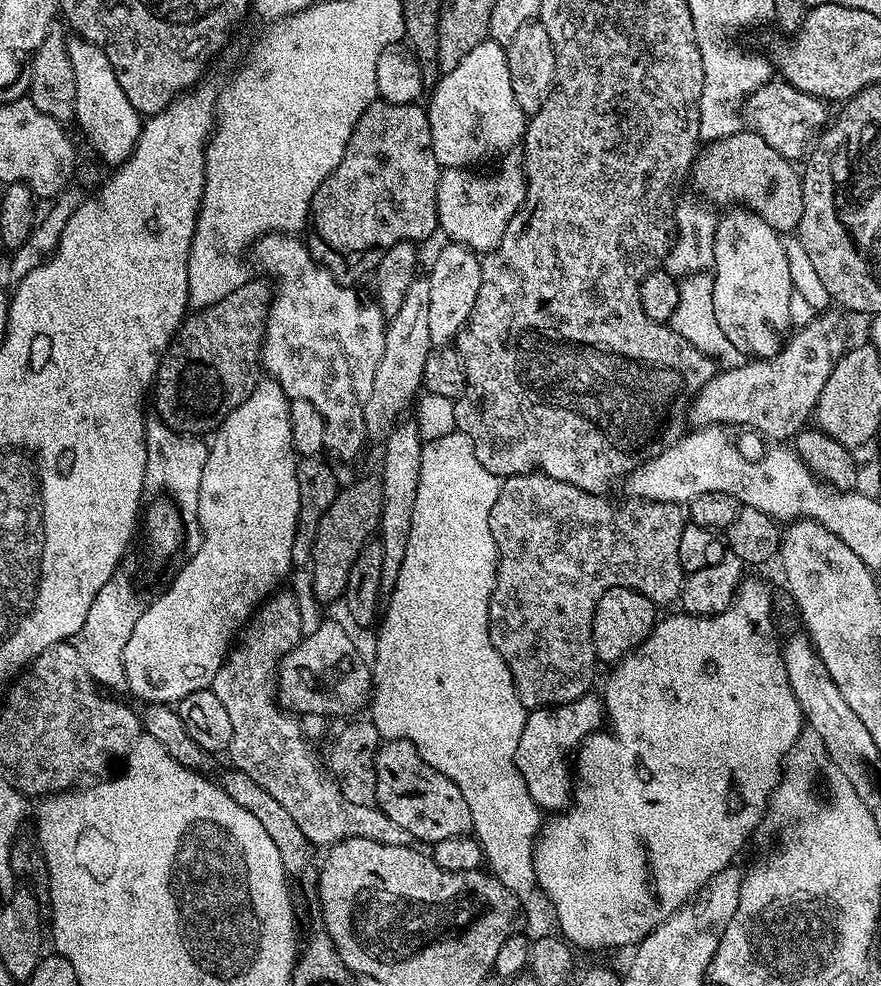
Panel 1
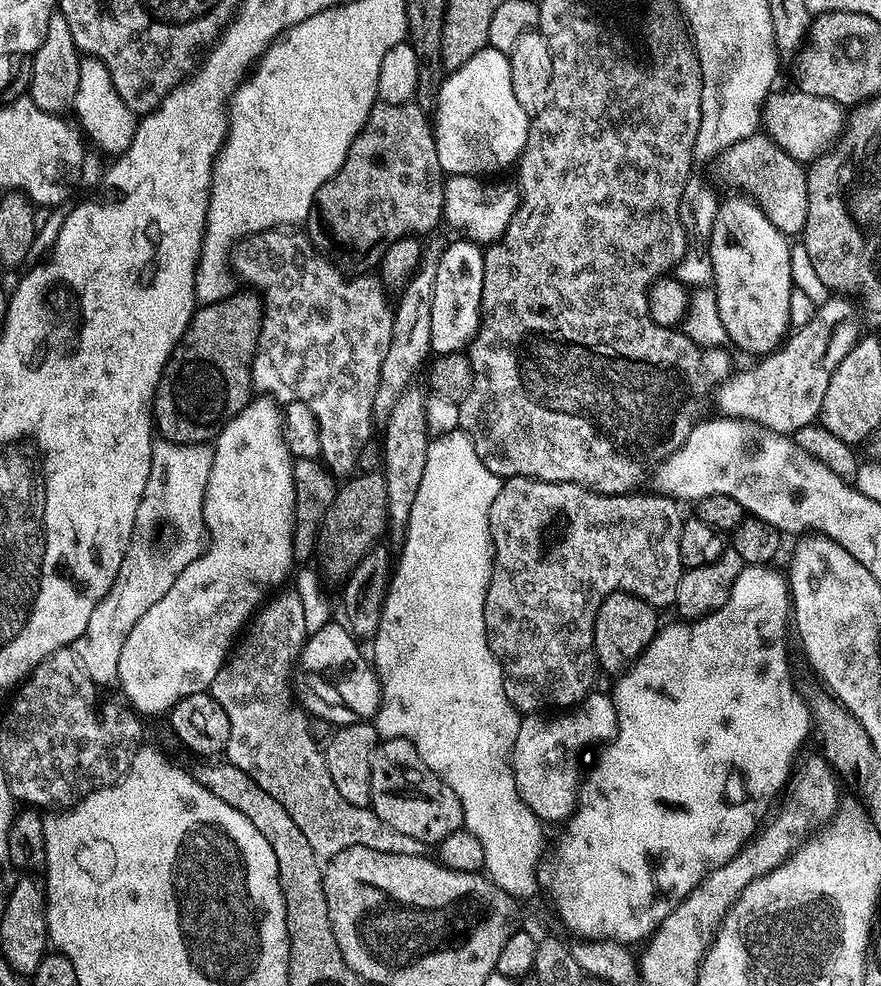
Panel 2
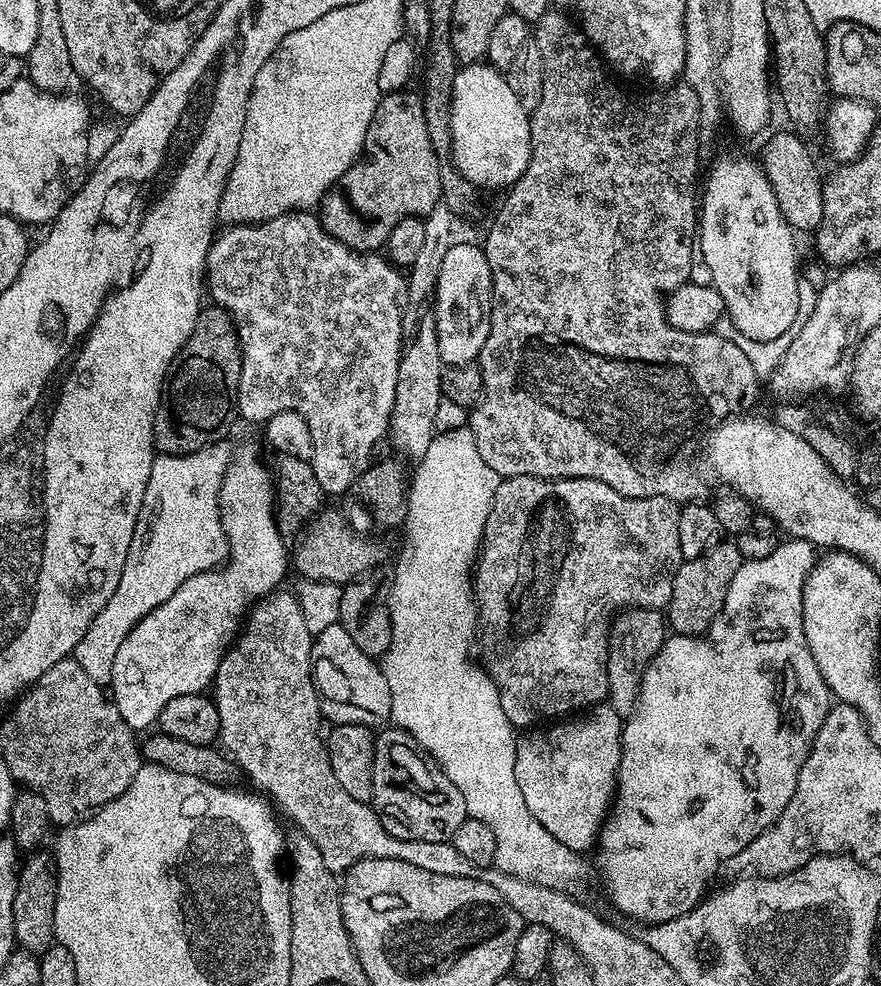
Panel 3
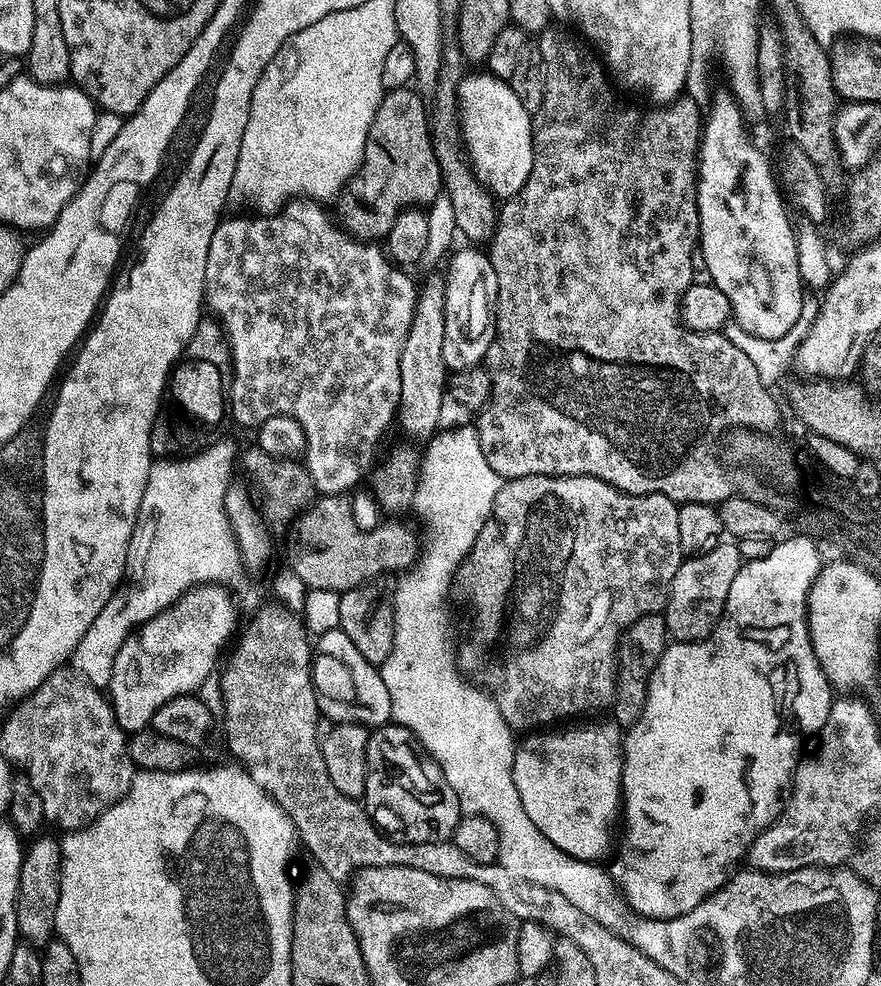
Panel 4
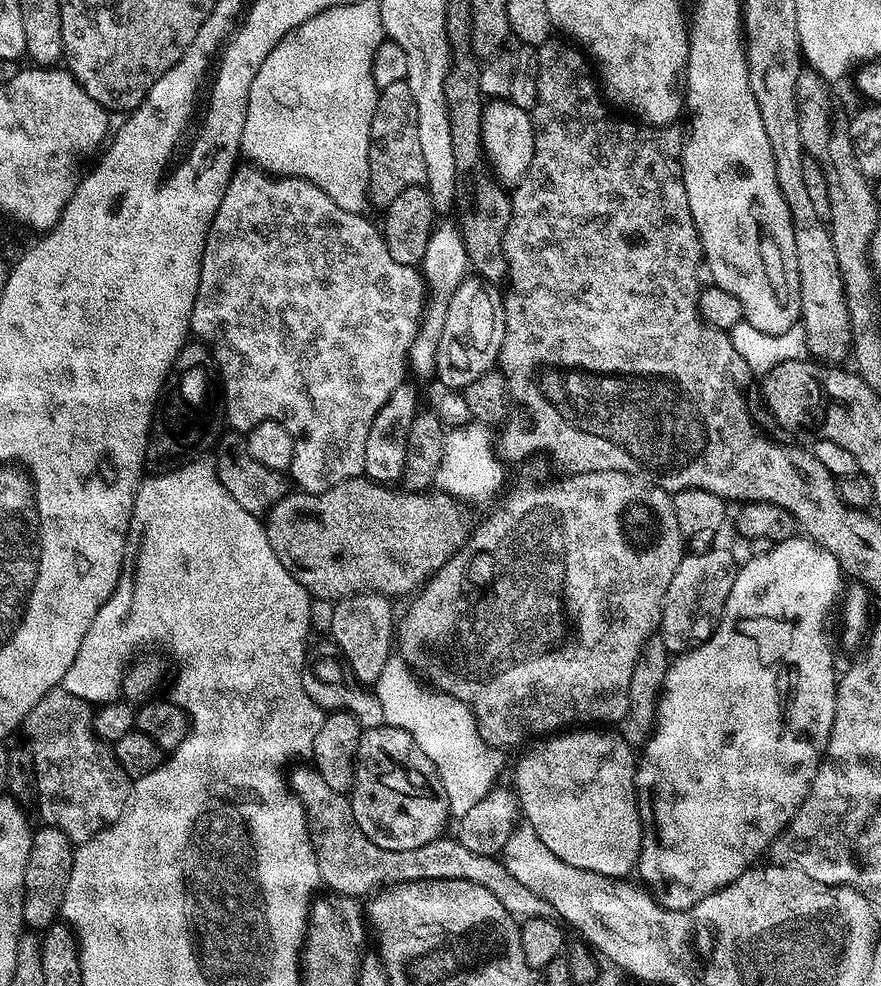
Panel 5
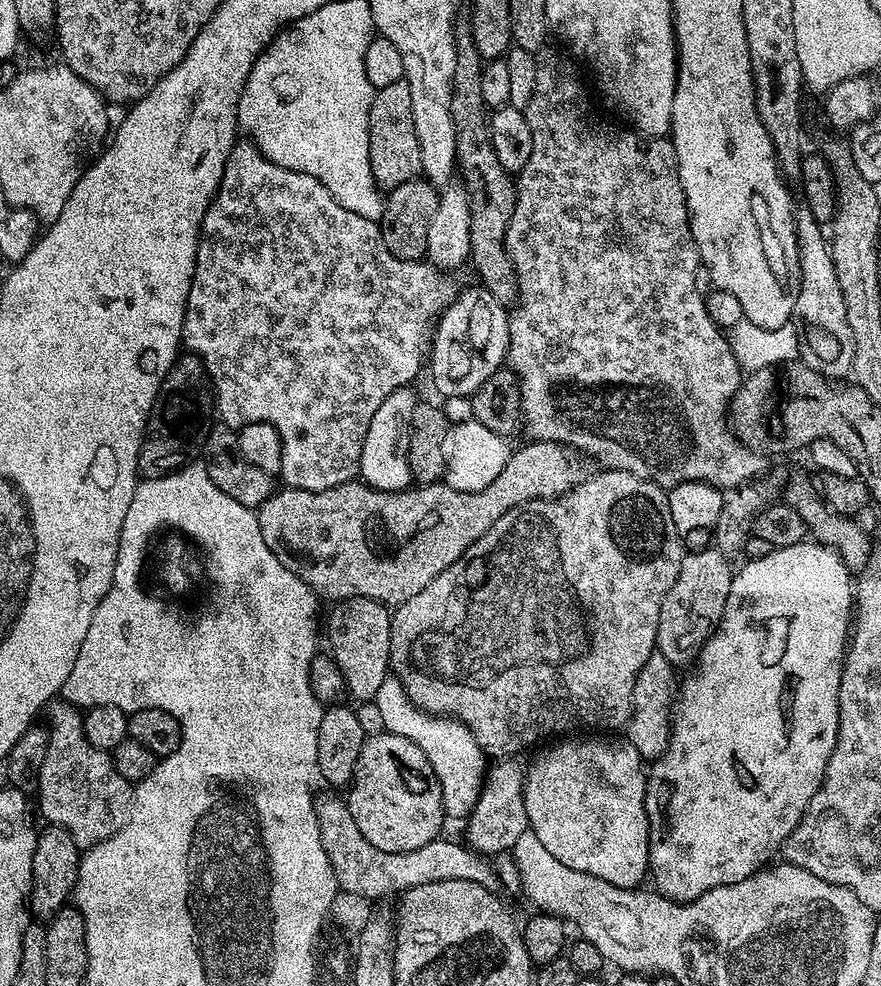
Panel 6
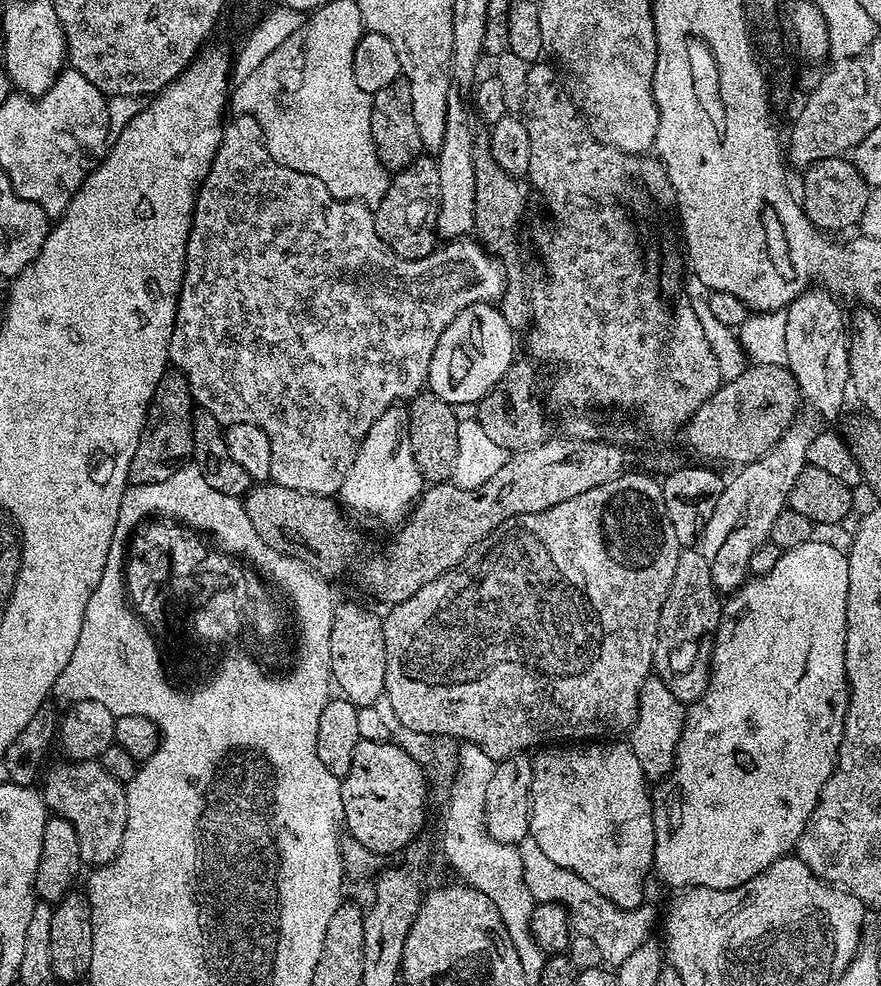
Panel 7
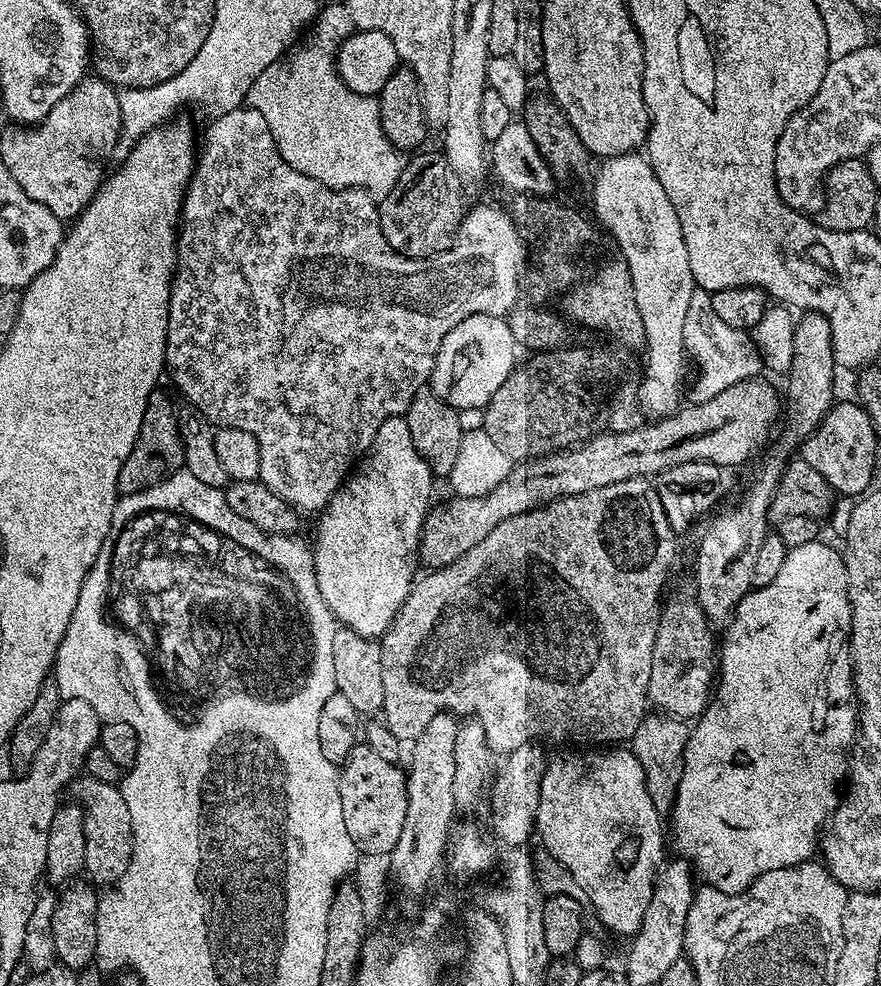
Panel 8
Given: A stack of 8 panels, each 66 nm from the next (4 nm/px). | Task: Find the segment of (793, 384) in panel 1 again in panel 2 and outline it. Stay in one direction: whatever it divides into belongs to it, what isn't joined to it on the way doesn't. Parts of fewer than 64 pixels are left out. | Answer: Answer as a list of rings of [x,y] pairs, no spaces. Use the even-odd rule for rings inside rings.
[[[829,295],[828,299],[815,309],[816,313],[797,332],[795,329],[777,351],[757,359],[760,361],[753,368],[748,368],[745,372],[735,371],[725,380],[718,389],[719,411],[726,416],[737,416],[739,420],[754,420],[770,430],[785,434],[794,434],[802,426],[817,423],[822,410],[822,398],[826,398],[826,388],[830,386],[834,370],[838,370],[838,362],[842,362],[842,358],[850,354],[850,350],[862,335],[860,316],[856,313],[855,306],[840,296],[843,295]]]

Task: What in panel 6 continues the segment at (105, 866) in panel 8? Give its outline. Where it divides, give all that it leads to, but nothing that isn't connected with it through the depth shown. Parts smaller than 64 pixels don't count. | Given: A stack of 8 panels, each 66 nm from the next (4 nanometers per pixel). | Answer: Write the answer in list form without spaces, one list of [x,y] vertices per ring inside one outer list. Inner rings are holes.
[[[57,698],[48,705],[47,716],[48,745],[40,770],[39,815],[41,812],[48,819],[49,825],[65,828],[81,846],[91,846],[110,839],[127,822],[128,814],[132,811],[133,785],[129,784],[126,778],[122,778],[122,774],[118,774],[111,755],[105,749],[96,748],[88,741],[84,733],[84,716],[79,707],[69,704],[67,699]]]

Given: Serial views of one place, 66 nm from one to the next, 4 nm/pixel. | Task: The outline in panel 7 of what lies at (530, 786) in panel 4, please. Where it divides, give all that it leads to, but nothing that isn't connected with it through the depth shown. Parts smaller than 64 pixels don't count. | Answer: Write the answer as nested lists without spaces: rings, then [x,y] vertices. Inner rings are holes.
[[[624,742],[548,746],[537,751],[532,760],[532,809],[528,830],[530,838],[538,842],[550,862],[558,862],[558,866],[578,874],[578,878],[586,878],[598,894],[620,908],[631,910],[645,903],[644,883],[648,872],[650,876],[653,871],[654,818],[649,781],[644,779],[642,766],[638,766],[631,746],[620,743]]]

